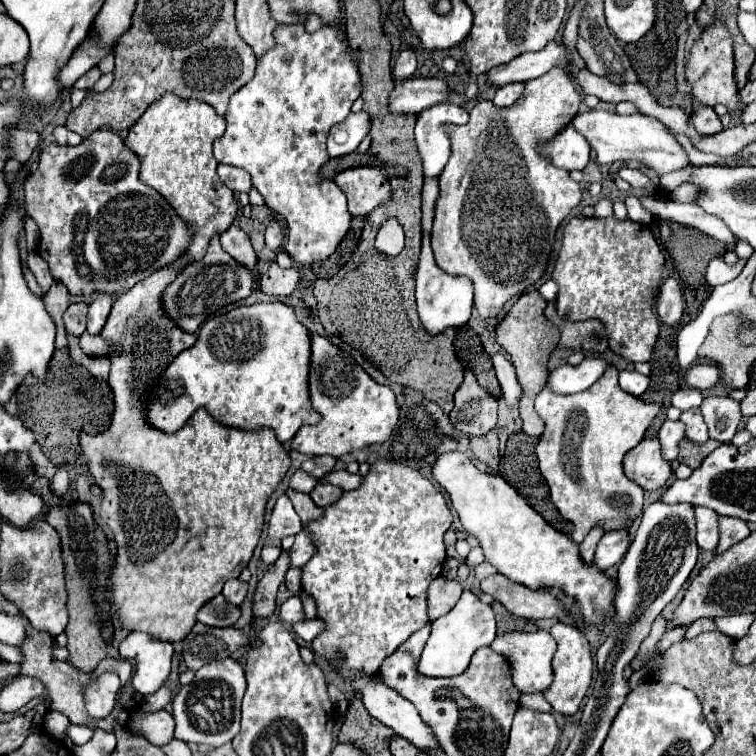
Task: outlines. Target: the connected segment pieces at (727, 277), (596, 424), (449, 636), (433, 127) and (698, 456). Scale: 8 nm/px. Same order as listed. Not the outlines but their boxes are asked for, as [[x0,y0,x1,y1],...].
[[707,257,745,287],[535,367,661,543],[417,591,495,677],[415,103,469,179],[679,439,723,469]]

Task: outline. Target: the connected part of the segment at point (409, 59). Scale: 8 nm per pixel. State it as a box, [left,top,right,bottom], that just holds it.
[393,51,417,81]

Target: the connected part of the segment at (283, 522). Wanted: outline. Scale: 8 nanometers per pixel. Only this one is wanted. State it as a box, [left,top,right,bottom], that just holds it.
[267,495,303,541]

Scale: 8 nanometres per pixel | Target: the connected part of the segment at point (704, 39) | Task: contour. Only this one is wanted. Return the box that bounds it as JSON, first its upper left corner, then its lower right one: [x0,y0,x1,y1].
[685,19,747,111]

